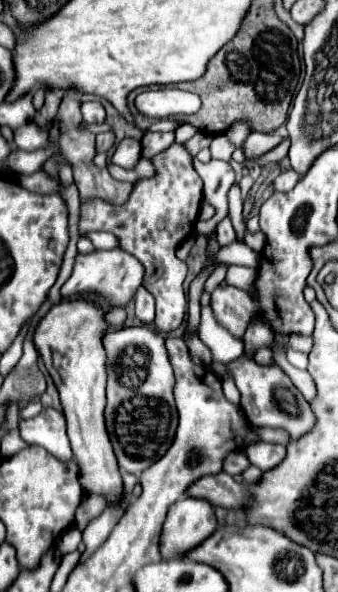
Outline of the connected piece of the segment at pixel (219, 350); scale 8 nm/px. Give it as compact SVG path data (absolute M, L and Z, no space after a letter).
M202 307L198 337L210 349L214 363L230 363L242 355L242 339L228 335L228 331L224 331L224 327L214 321L210 307Z

